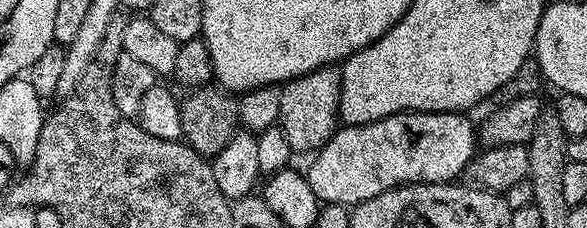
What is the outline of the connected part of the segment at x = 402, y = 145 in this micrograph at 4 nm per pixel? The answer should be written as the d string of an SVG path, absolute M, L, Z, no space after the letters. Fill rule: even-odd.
M400 112L394 116L388 116L382 120L376 120L370 124L351 124L338 127L336 132L322 148L315 152L314 159L307 167L309 185L311 190L315 190L318 201L324 202L329 206L356 206L383 194L392 188L400 188L403 184L447 184L456 181L464 173L465 167L471 162L471 158L479 151L479 132L468 120L465 112Z

